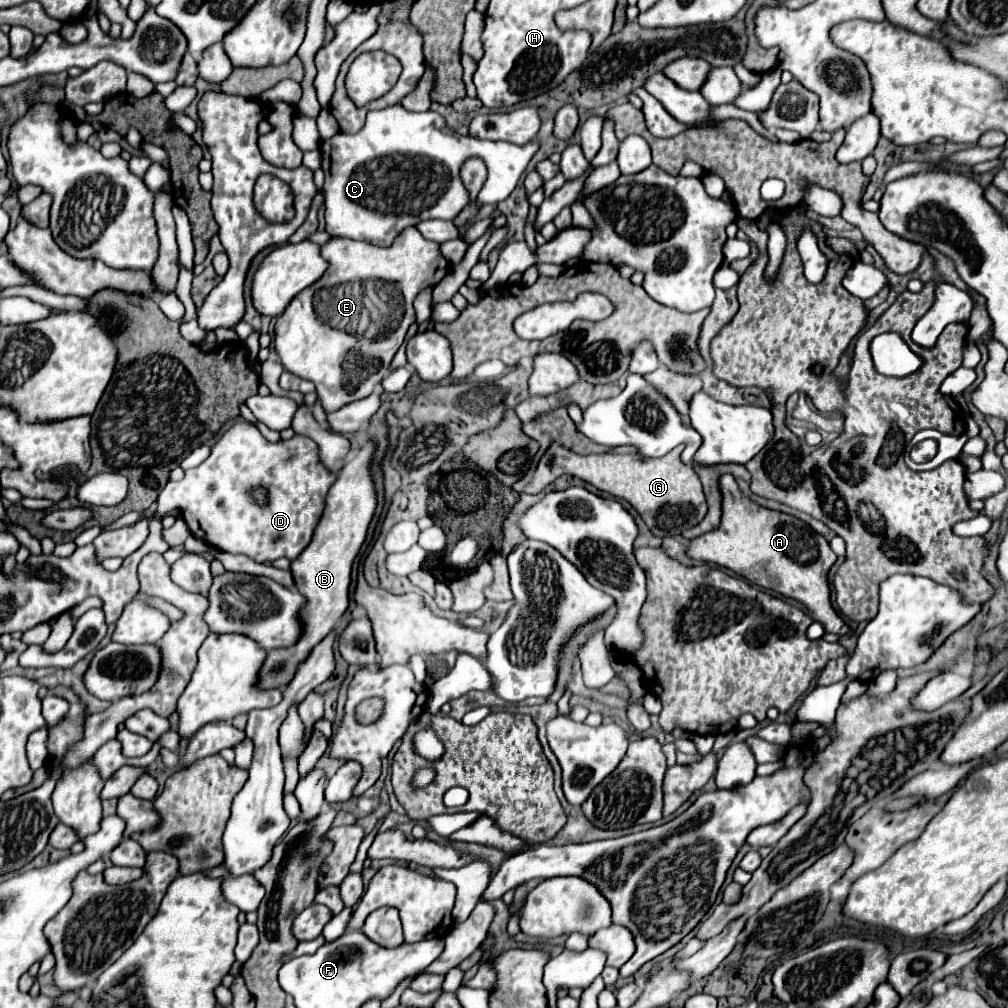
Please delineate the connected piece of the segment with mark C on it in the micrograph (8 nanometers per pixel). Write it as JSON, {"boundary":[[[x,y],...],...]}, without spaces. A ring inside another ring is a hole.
{"boundary":[[[395,104],[385,110],[371,110],[359,132],[339,132],[323,140],[319,150],[325,172],[325,232],[329,236],[389,246],[403,228],[427,218],[453,220],[471,202],[459,174],[471,156],[481,158],[487,166],[487,180],[479,192],[479,202],[497,206],[515,190],[521,174],[539,150],[539,140],[517,146],[457,136],[437,112],[409,112]]]}

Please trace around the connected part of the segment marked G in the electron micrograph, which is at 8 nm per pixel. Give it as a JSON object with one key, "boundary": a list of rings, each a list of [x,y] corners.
{"boundary":[[[551,442],[551,446],[541,456],[533,480],[525,486],[527,494],[539,494],[547,484],[563,474],[577,476],[601,492],[609,492],[615,498],[627,500],[645,520],[649,530],[659,536],[679,536],[683,530],[697,526],[705,514],[707,504],[701,488],[701,480],[691,466],[685,466],[679,460],[683,446],[673,448],[669,454],[661,458],[645,458],[641,454],[589,454],[581,456],[559,442]]]}

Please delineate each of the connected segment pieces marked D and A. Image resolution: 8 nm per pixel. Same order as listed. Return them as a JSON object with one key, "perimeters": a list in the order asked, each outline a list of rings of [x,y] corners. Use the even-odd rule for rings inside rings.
{"perimeters":[[[[235,422],[211,448],[211,454],[197,468],[185,470],[183,480],[167,482],[157,498],[157,516],[179,508],[193,536],[215,548],[251,556],[257,562],[277,558],[295,560],[311,542],[321,518],[325,496],[335,474],[329,472],[317,454],[317,444],[307,436],[267,442],[249,422]],[[265,488],[267,504],[255,504],[251,490]]],[[[723,474],[719,478],[719,490],[723,496],[723,516],[719,528],[689,540],[685,554],[693,560],[729,568],[755,586],[793,598],[801,602],[817,622],[823,624],[825,632],[839,636],[847,634],[849,628],[833,610],[829,598],[831,592],[827,584],[827,572],[837,558],[829,548],[829,542],[803,520],[757,506],[753,500],[739,492],[731,474]]]]}

